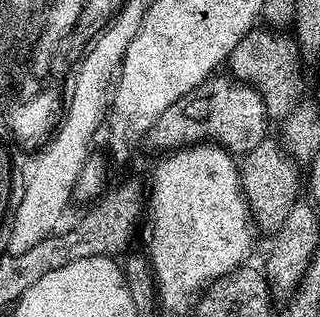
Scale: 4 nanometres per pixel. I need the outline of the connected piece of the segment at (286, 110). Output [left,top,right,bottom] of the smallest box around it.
[229,27,303,119]

